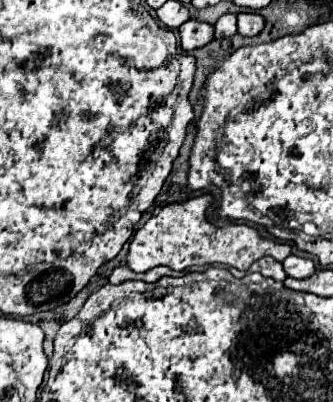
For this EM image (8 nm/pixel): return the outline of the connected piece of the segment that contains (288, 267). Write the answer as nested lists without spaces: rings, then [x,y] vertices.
[[[293,254],[287,256],[287,260],[283,260],[283,268],[285,268],[287,276],[293,276],[293,278],[307,278],[317,270],[313,260],[301,258],[301,256],[293,256]]]

